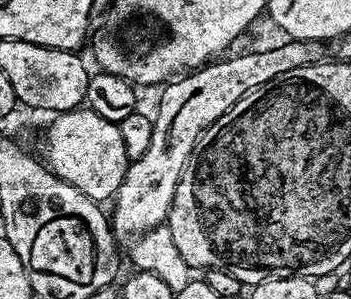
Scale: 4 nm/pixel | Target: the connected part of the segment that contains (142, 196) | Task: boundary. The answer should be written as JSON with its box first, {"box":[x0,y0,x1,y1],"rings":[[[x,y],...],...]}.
{"box":[111,39,326,243],"rings":[[[285,39],[282,42],[274,49],[257,49],[254,53],[237,53],[234,57],[225,55],[214,59],[200,69],[168,82],[160,90],[161,102],[153,117],[151,143],[139,159],[129,162],[123,183],[119,183],[119,191],[111,199],[111,228],[118,242],[132,243],[144,233],[166,224],[169,208],[175,199],[175,187],[189,156],[193,154],[195,143],[201,138],[201,133],[219,119],[219,115],[227,115],[227,111],[231,111],[247,91],[255,91],[255,87],[263,87],[263,83],[271,83],[271,79],[287,75],[287,71],[319,65],[326,56],[326,46],[319,41]]]}

